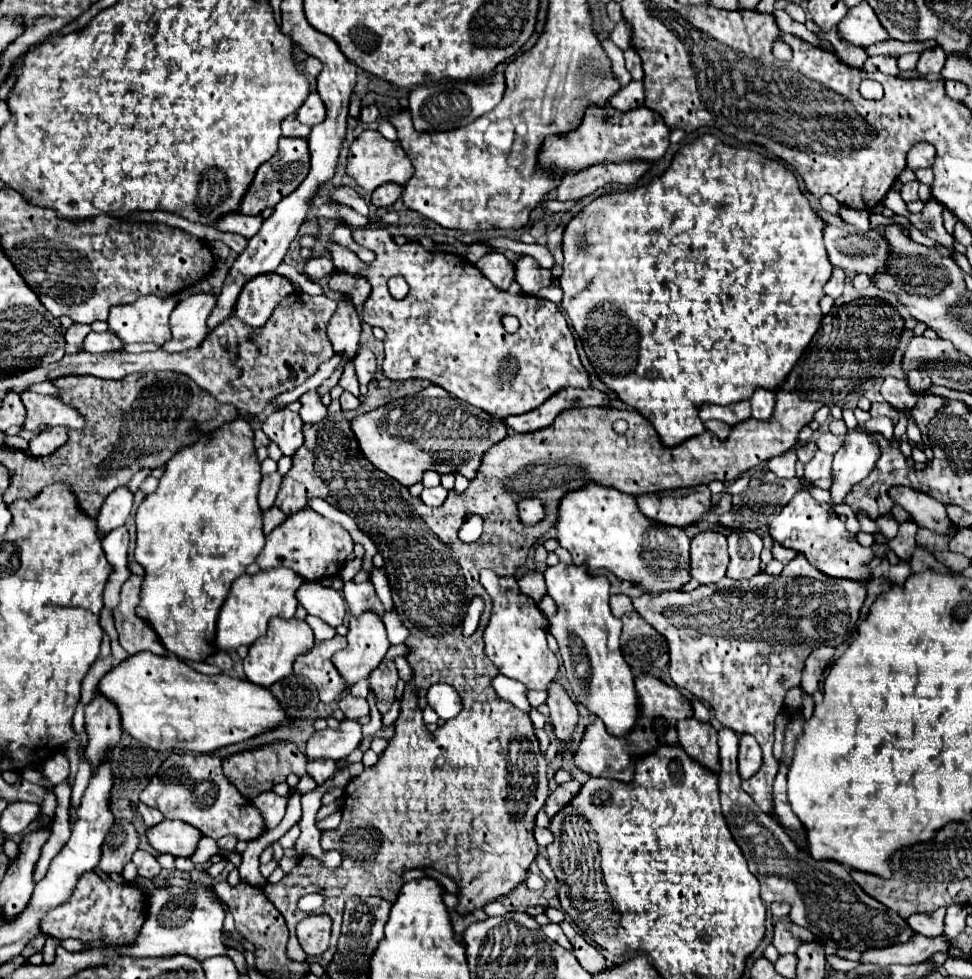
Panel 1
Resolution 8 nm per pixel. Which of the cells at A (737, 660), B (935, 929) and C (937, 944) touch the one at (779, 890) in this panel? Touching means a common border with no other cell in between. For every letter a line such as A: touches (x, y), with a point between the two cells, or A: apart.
A: touches (752, 798)
B: touches (909, 926)
C: touches (889, 945)

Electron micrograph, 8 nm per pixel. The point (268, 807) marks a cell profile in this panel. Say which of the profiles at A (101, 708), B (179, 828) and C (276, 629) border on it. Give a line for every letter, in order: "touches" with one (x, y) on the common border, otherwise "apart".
A: apart
B: apart
C: apart

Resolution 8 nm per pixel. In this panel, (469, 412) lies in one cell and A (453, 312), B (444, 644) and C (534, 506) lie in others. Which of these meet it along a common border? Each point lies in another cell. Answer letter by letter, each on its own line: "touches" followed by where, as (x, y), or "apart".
A: touches (465, 401)
B: touches (360, 448)
C: apart

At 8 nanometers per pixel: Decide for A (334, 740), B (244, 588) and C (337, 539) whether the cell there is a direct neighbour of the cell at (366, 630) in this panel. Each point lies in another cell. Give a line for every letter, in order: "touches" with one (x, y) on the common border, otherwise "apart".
A: apart
B: apart
C: apart

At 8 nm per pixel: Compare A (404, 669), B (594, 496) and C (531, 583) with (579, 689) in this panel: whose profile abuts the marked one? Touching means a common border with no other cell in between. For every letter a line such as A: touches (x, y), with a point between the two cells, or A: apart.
A: apart
B: touches (585, 566)
C: touches (545, 584)

